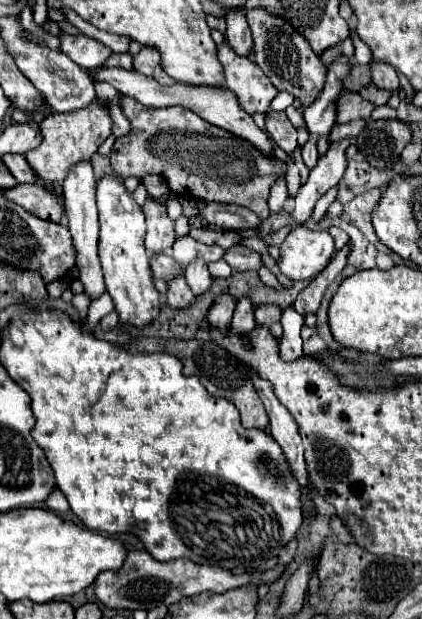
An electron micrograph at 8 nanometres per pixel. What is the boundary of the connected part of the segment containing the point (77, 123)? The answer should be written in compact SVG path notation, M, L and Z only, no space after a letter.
M96 97L88 109L78 109L76 113L50 113L40 123L44 141L34 151L26 153L30 167L46 181L60 183L64 181L68 169L84 159L90 159L98 147L112 135L112 117L108 117L108 101Z

